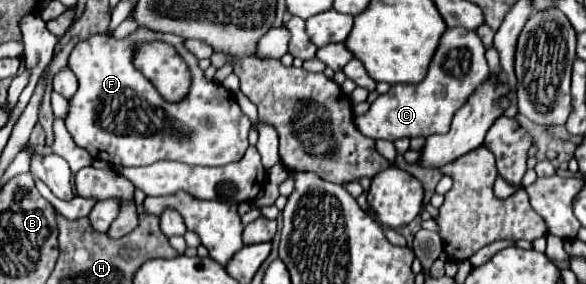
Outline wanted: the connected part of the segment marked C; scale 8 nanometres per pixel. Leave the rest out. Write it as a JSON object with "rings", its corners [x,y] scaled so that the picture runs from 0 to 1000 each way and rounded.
{"rings":[[[787,92],[763,99],[739,190],[725,282],[715,296],[671,296],[660,331],[647,338],[633,366],[633,387],[626,401],[606,415],[606,437],[623,479],[667,500],[674,500],[677,486],[763,472],[773,401],[794,366],[794,345],[800,345],[800,331],[807,331],[807,317],[828,282],[828,261],[834,261],[834,232],[821,134],[807,106],[794,106]]]}

